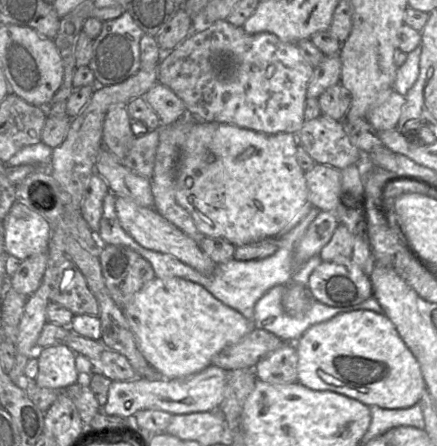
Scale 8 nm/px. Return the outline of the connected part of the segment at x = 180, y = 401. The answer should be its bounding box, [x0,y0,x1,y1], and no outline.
[102,364,227,423]

